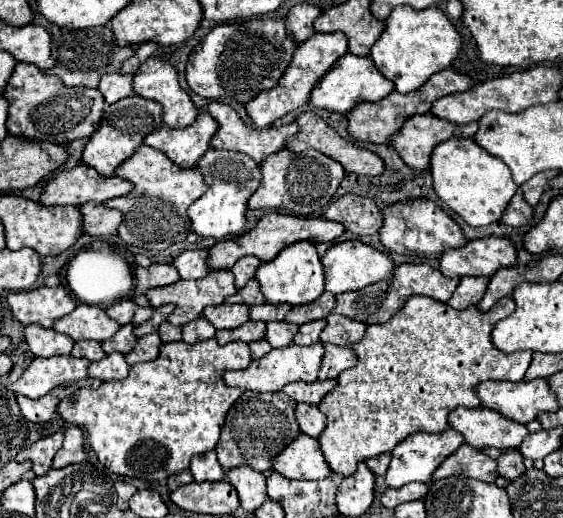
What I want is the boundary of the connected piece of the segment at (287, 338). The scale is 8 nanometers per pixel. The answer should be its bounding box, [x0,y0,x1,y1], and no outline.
[266,323,298,347]

